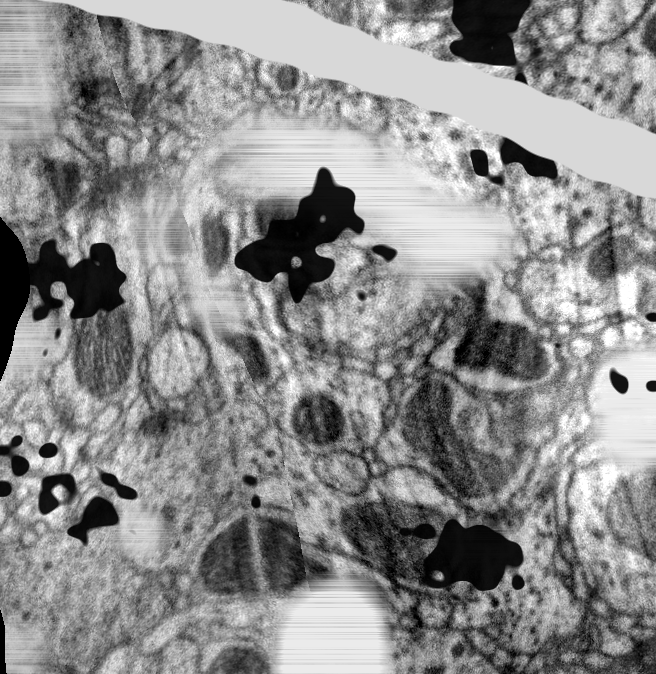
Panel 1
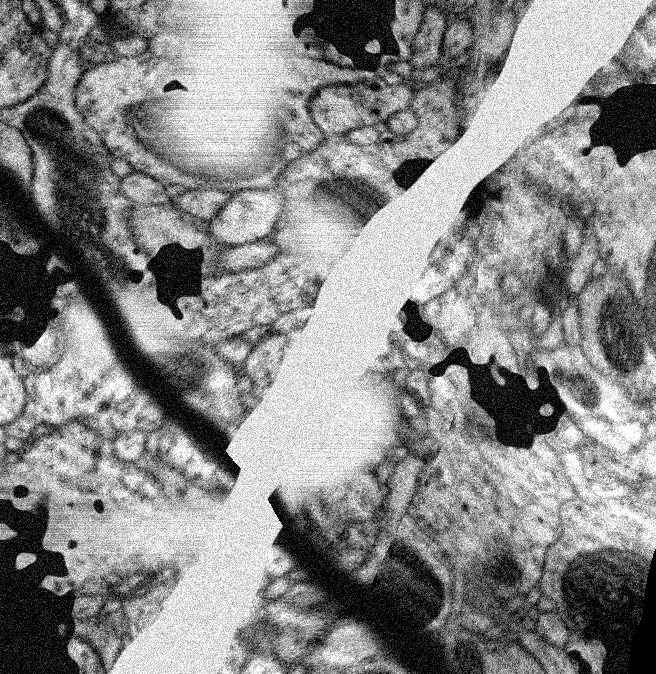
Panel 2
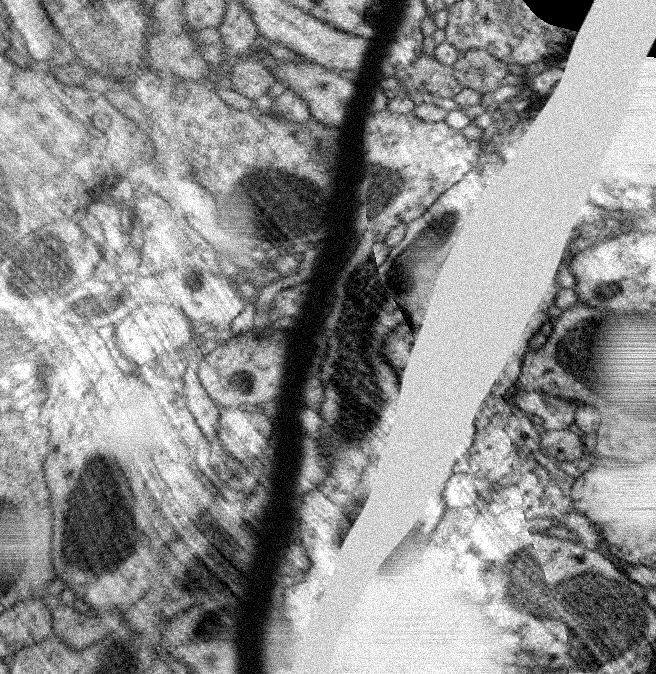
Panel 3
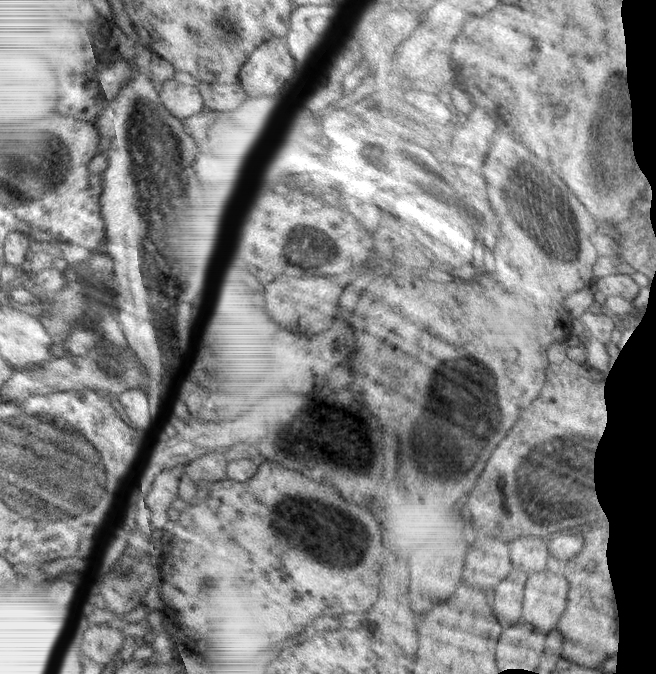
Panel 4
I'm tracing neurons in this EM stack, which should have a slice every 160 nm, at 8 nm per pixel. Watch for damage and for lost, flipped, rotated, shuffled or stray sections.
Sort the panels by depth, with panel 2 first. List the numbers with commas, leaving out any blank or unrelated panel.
2, 3, 4, 1

